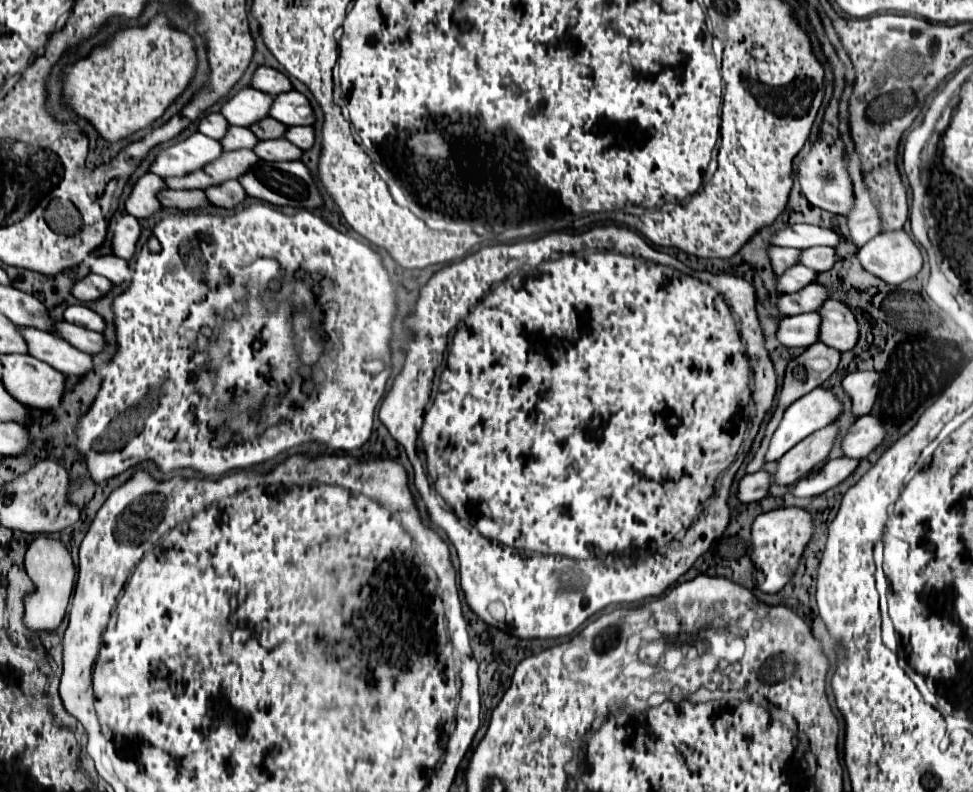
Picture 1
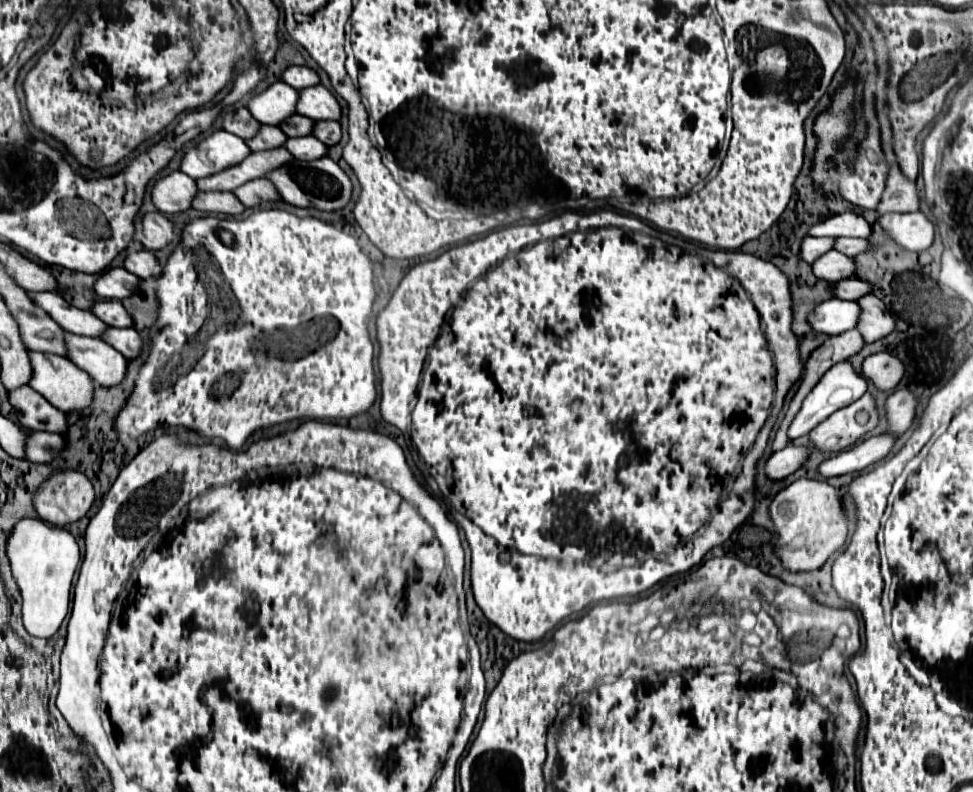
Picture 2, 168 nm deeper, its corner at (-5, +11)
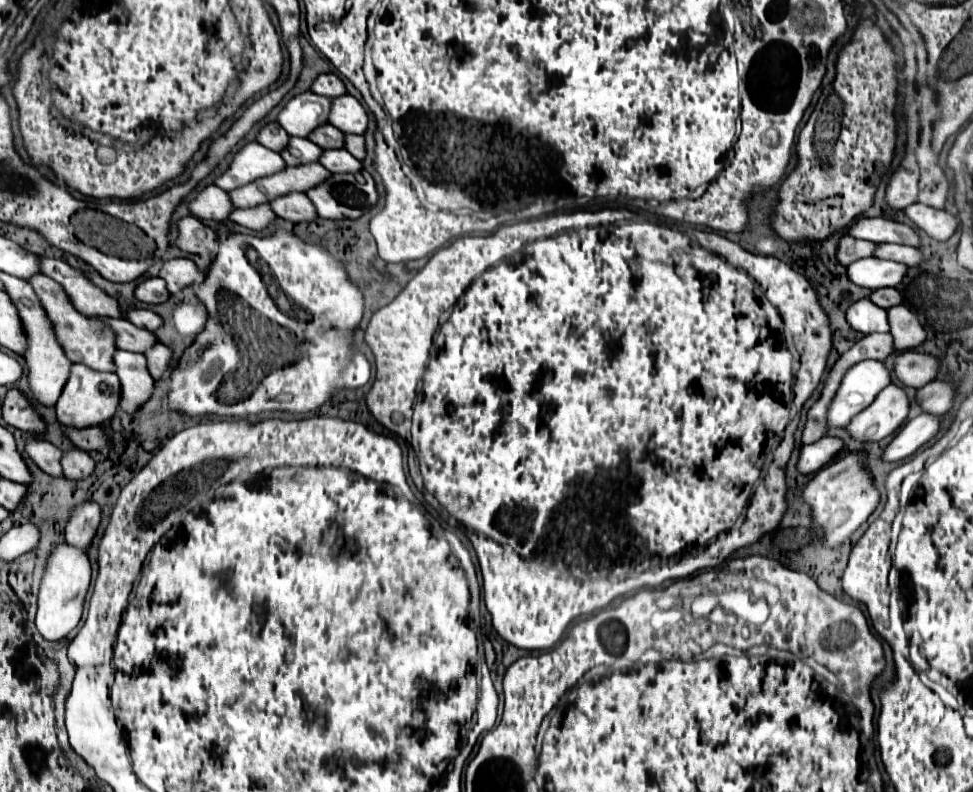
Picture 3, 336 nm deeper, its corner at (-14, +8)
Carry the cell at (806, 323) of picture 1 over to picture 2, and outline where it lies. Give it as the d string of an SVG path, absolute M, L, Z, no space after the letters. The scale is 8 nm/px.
M832 297L830 301L818 305L818 309L810 313L808 321L816 333L838 335L848 329L854 329L858 315L860 315L860 307L856 301L842 301Z

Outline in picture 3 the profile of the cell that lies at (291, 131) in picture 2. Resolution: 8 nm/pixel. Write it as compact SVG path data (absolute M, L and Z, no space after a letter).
M331 124L319 126L319 128L309 136L309 140L315 142L317 146L321 146L323 150L327 150L327 148L343 148L343 132L337 130L335 126L331 126Z

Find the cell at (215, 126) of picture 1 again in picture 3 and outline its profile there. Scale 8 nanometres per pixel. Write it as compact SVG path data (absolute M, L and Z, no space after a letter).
M267 124L257 136L259 144L263 144L265 148L271 148L275 152L281 152L281 148L287 148L289 138L291 136L279 124Z

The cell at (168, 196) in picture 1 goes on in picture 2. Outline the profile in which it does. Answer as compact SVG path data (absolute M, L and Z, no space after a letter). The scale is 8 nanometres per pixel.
M200 191L192 199L192 207L198 211L210 213L226 213L226 215L240 215L244 205L228 191Z

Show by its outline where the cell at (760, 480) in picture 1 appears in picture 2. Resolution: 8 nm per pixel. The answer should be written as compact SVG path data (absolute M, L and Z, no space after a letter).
M788 445L782 451L772 453L772 457L764 465L764 473L768 479L786 479L790 473L800 469L800 465L806 461L806 457L808 457L806 447Z

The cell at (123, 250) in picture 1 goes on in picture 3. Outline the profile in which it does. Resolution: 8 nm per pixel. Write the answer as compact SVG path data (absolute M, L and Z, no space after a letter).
M187 216L179 222L179 238L177 246L189 254L205 254L217 242L217 234L213 228L205 226L199 218Z

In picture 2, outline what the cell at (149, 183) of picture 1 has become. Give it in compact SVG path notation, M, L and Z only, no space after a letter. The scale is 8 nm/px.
M172 171L170 175L154 181L152 203L162 213L178 213L190 207L190 201L196 193L198 187L192 177L186 177L182 171Z

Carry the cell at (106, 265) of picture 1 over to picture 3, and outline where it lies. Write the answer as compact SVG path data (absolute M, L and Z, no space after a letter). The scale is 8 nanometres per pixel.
M187 258L169 260L169 262L165 262L165 266L155 268L153 274L167 280L169 292L179 292L185 286L191 286L193 282L201 280L201 272L199 272L197 264L193 260L187 260Z

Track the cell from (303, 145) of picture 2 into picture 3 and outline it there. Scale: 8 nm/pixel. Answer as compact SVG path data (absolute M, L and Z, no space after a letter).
M345 148L341 150L325 150L323 156L319 158L319 162L333 174L339 174L339 172L351 172L353 176L361 176L361 170L363 170L363 164L361 160L353 158Z

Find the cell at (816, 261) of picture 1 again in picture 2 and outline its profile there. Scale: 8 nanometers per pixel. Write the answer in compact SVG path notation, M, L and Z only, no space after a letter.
M838 237L834 241L834 249L840 251L840 253L844 253L844 255L848 255L848 257L854 257L854 255L866 251L866 247L868 247L866 241L868 239L846 239L846 237Z

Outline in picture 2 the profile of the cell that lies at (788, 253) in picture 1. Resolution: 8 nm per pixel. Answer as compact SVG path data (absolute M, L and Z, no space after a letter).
M804 237L802 245L800 245L800 257L802 257L802 261L812 263L816 257L830 251L832 245L834 245L834 239L830 239L830 237Z

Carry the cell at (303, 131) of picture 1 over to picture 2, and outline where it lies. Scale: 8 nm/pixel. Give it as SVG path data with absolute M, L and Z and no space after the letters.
M316 121L312 135L330 147L330 145L336 145L340 141L342 131L340 131L338 121Z

